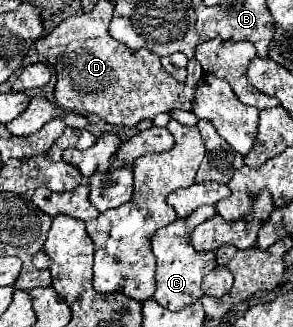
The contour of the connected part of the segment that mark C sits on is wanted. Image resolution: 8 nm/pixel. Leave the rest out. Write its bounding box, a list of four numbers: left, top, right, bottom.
[150,205,218,311]

